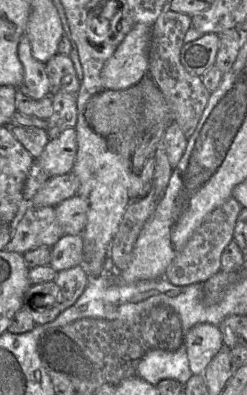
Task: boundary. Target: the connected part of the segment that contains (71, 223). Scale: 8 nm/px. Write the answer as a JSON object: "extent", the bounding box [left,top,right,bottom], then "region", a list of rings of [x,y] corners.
{"extent":[55,195,89,235],"region":[[[75,195],[55,206],[55,213],[65,235],[82,234],[86,223],[89,205],[87,201]]]}

